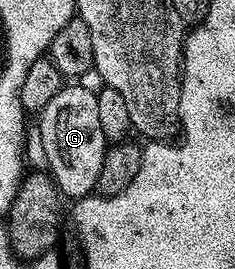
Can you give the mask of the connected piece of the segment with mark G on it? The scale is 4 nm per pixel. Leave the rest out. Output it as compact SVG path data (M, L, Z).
M79 84L65 85L58 96L54 96L54 100L50 100L50 104L40 111L38 121L40 146L48 161L46 170L52 175L60 193L68 200L88 197L96 190L106 149L102 124L98 121L96 92L88 91Z

